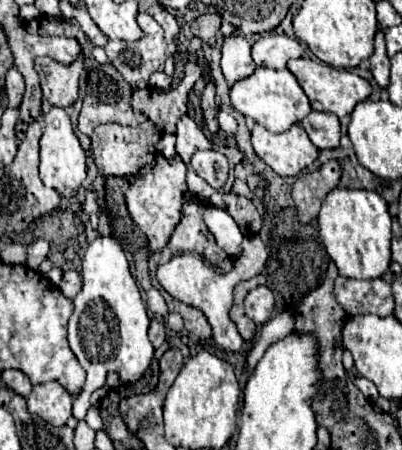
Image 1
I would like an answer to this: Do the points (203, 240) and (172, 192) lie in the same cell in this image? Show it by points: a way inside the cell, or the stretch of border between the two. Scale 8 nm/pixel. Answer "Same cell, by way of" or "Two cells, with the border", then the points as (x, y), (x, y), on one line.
Two cells, with the border (155, 253), (164, 249), (170, 241), (175, 227), (181, 218), (183, 193), (188, 191)

